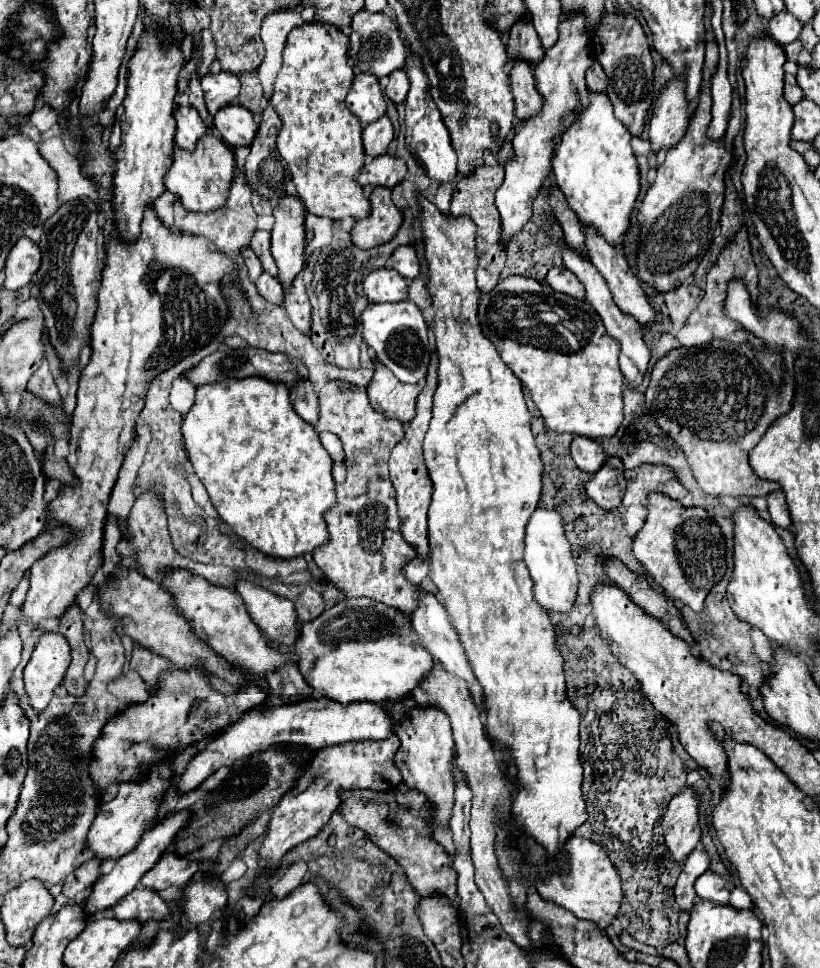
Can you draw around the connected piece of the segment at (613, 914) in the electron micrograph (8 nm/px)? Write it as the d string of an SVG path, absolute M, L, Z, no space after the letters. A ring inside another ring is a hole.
M571 836L571 840L565 844L565 852L569 854L571 874L565 876L565 880L553 874L549 876L545 884L539 882L537 890L541 898L563 906L565 910L573 912L581 920L591 920L597 928L607 928L617 918L621 902L623 902L621 880L619 880L619 872L615 864L611 864L607 852L599 844L579 838L579 836Z

